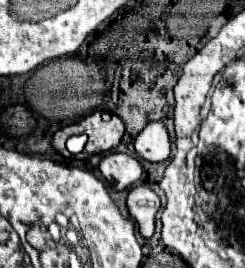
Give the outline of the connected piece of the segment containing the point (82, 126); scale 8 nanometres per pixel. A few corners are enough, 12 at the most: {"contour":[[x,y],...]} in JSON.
{"contour":[[95,111],[57,131],[53,147],[65,155],[65,141],[87,133],[95,151],[119,145],[125,123],[115,113]]}

